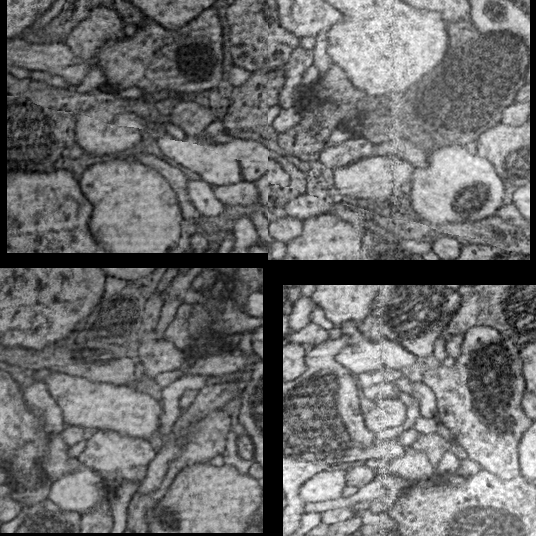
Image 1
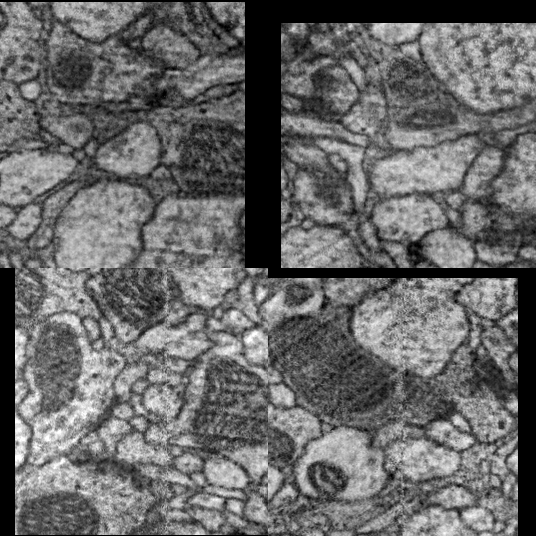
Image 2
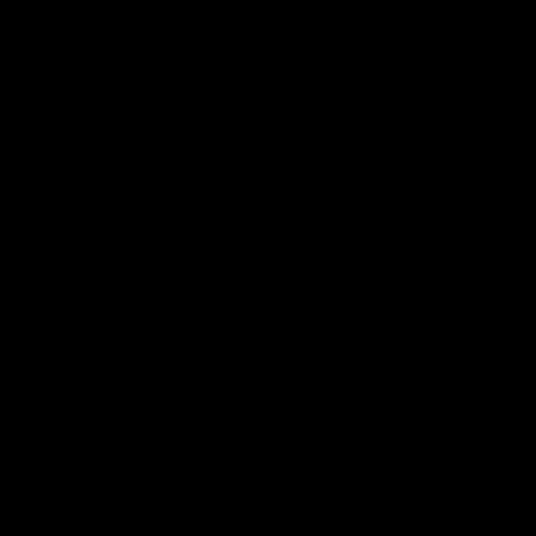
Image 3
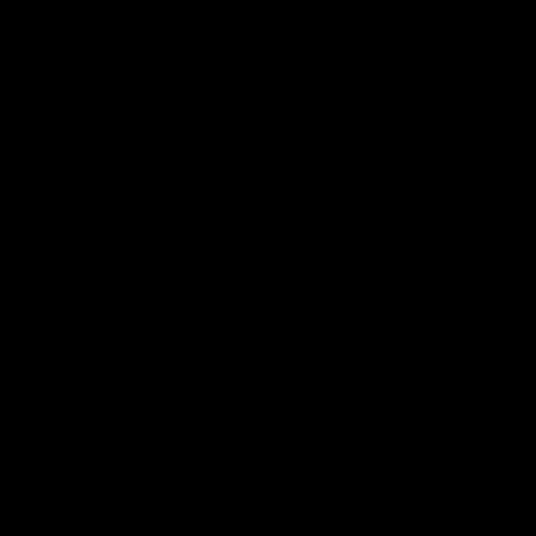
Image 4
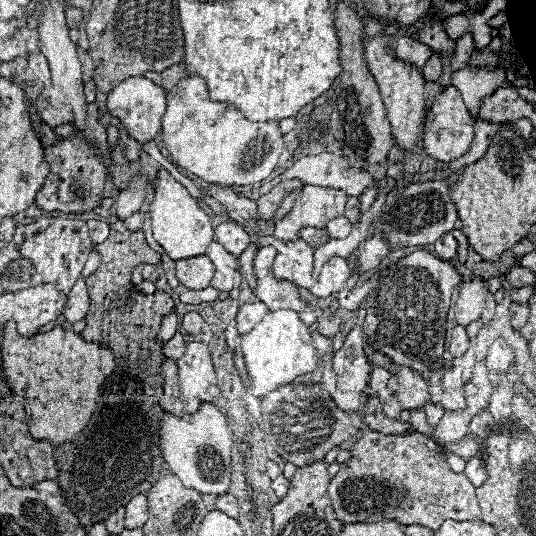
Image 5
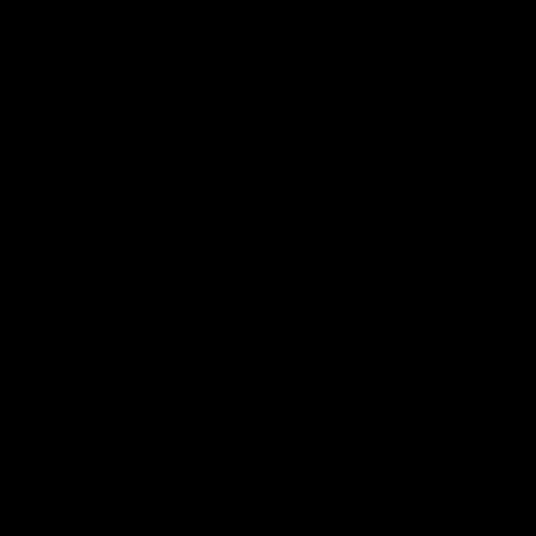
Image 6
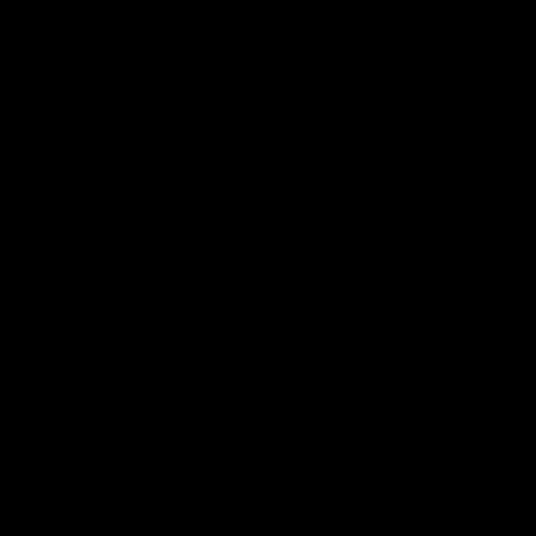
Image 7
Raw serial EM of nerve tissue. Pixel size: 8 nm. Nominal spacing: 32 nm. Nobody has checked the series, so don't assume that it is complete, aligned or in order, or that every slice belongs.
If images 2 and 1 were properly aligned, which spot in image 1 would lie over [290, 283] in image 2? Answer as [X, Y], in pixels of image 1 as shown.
[505, 2]

